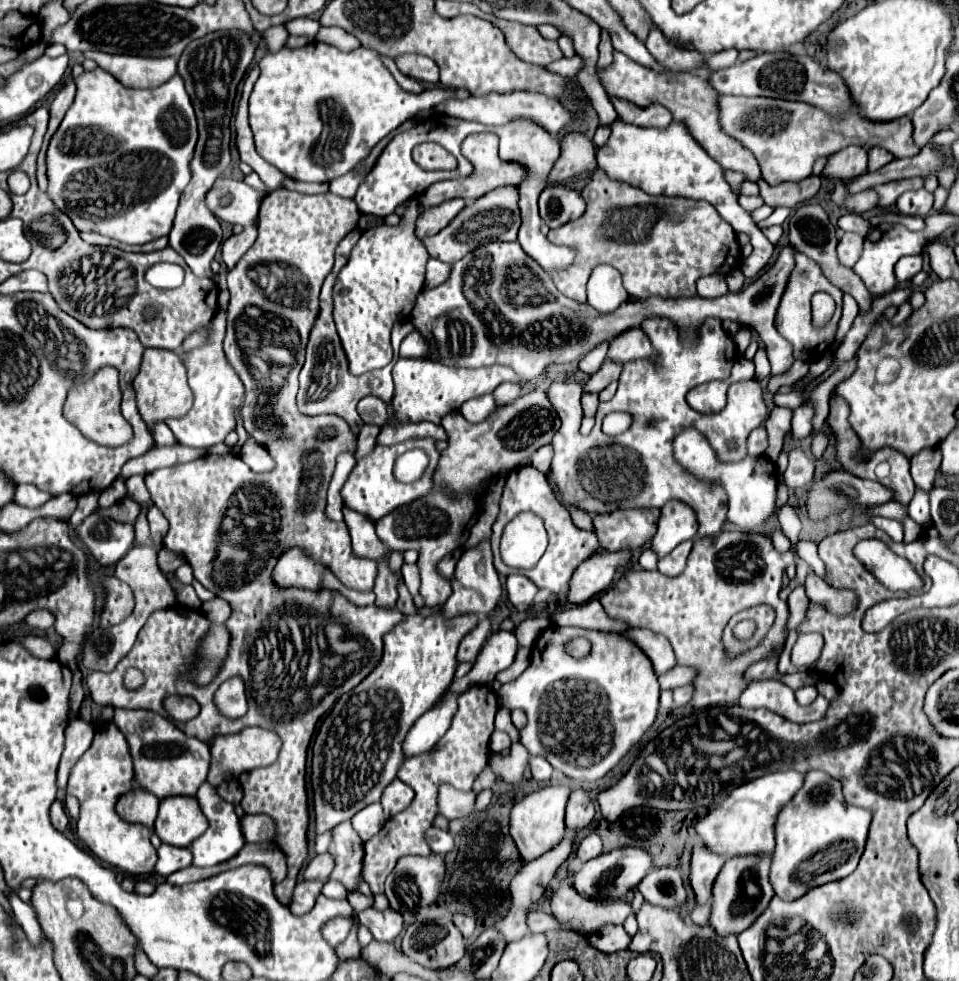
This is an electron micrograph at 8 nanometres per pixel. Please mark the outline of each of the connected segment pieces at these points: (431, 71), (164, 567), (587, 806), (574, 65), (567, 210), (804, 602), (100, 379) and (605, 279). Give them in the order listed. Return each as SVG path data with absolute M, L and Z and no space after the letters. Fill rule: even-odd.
M404 54L396 60L398 68L402 74L416 78L420 82L428 82L428 84L438 84L440 82L440 68L436 68L436 62L430 60L428 56L420 56L420 54Z
M162 548L158 564L160 564L160 570L164 574L168 574L168 572L176 572L176 568L180 568L184 564L184 558L180 554L174 554L174 552L168 552L166 548Z
M576 788L570 794L568 808L566 808L566 828L582 830L586 828L596 814L596 804L592 802L590 794L582 788Z
M574 54L572 58L562 58L562 60L558 60L558 62L552 62L552 64L548 64L546 68L550 68L552 72L558 72L558 74L562 74L562 76L576 76L578 74L578 70L582 68L582 56L578 56L578 54Z
M552 184L540 192L540 216L550 228L560 228L566 222L578 220L584 212L586 200L580 190Z
M796 586L792 588L790 596L788 596L788 608L790 608L790 616L788 616L788 624L786 624L786 634L790 634L792 630L796 630L804 620L806 620L806 612L808 612L808 596L804 586Z
M100 368L100 372L96 372L96 376L92 376L86 382L74 384L70 388L66 406L64 406L64 416L76 428L80 428L80 432L84 436L88 436L90 440L96 440L98 444L104 444L104 446L120 446L132 438L132 428L120 414L120 396L118 396L116 386L118 384L112 382L112 374L108 374L108 370L104 370L104 368Z
M598 264L592 270L588 280L588 304L596 308L596 312L614 312L622 302L628 300L628 292L622 286L620 272L610 264Z

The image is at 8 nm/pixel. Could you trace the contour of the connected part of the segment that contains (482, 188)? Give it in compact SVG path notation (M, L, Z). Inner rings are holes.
M482 132L471 134L466 137L462 144L462 154L468 156L468 160L474 166L474 172L466 178L456 178L456 180L444 180L444 182L436 182L432 184L422 196L420 196L420 204L430 208L430 206L438 206L446 200L452 198L464 198L466 202L472 202L484 194L488 194L490 190L494 190L496 186L520 186L524 180L528 180L528 168L524 168L522 164L516 162L502 162L498 156L497 145L499 145L498 137L491 132Z

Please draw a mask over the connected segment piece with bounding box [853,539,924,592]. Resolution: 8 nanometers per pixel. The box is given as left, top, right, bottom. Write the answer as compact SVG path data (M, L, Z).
M862 540L853 552L866 568L874 570L874 576L890 590L922 590L924 580L916 574L913 565L893 553L883 542Z

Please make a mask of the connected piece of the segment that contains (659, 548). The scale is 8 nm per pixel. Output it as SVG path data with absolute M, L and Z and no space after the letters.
M670 500L662 508L658 520L658 532L654 534L650 548L656 552L658 558L668 556L682 540L692 538L696 530L698 530L698 522L692 508L686 508L684 502Z

